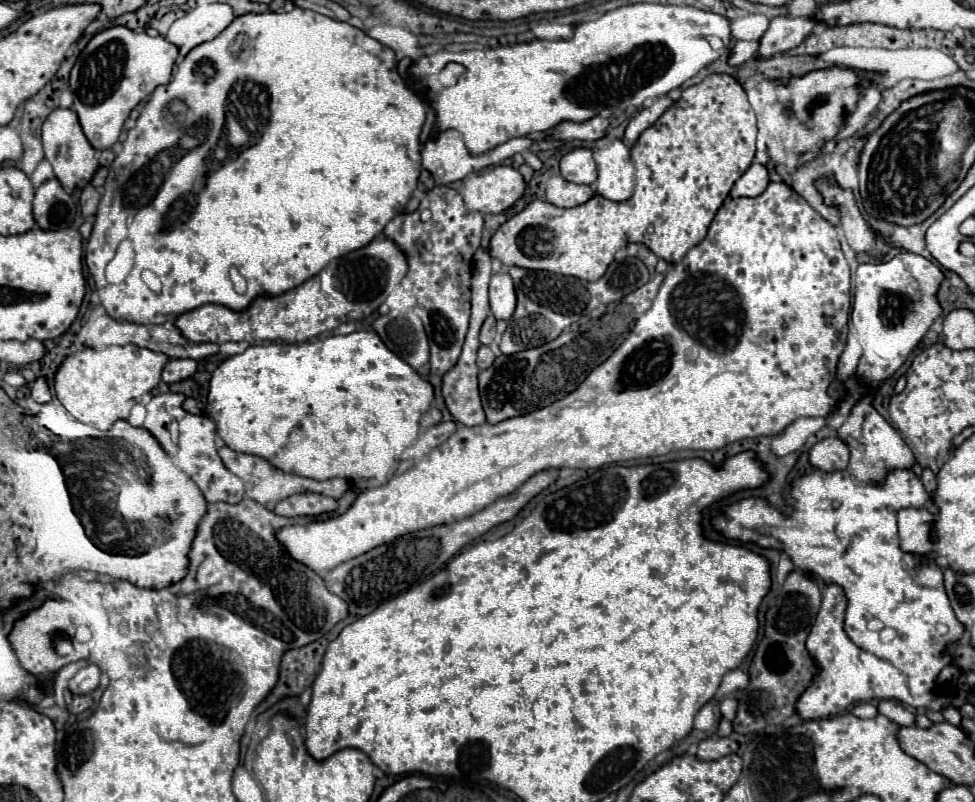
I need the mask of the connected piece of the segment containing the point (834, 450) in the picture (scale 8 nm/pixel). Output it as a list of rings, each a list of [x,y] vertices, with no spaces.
[[[830,437],[830,439],[822,439],[818,441],[810,453],[808,453],[808,461],[812,467],[822,469],[822,471],[842,471],[848,467],[848,447],[838,439],[838,437]]]

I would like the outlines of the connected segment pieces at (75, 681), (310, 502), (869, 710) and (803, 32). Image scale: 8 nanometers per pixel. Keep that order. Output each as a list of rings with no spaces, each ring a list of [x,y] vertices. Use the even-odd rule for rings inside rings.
[[[88,663],[86,667],[82,667],[68,683],[70,691],[72,693],[78,693],[78,695],[86,695],[86,693],[92,693],[96,687],[100,685],[100,669],[92,663]]]
[[[298,493],[292,497],[282,499],[274,513],[278,515],[286,515],[286,517],[296,517],[296,515],[320,515],[320,513],[328,513],[334,511],[338,507],[338,503],[332,497],[324,497],[320,493]]]
[[[858,703],[850,713],[856,715],[856,717],[860,717],[860,719],[868,719],[868,717],[876,717],[878,709],[876,709],[874,703]]]
[[[776,17],[770,21],[768,31],[760,39],[758,47],[758,57],[760,59],[770,59],[776,53],[786,53],[794,47],[798,47],[812,31],[816,21],[812,17]]]

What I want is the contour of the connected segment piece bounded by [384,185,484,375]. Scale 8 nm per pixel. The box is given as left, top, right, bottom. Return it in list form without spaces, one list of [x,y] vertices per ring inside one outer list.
[[[438,185],[426,193],[414,213],[400,213],[384,227],[384,235],[406,253],[410,271],[402,281],[402,289],[428,333],[430,371],[434,375],[448,373],[462,353],[470,321],[472,257],[480,247],[482,225],[482,213],[466,209],[458,191]]]

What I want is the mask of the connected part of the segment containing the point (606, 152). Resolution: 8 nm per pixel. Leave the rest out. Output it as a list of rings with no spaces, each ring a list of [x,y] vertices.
[[[612,141],[608,147],[594,153],[598,163],[596,191],[610,199],[624,203],[634,193],[634,165],[630,149],[622,141]]]

